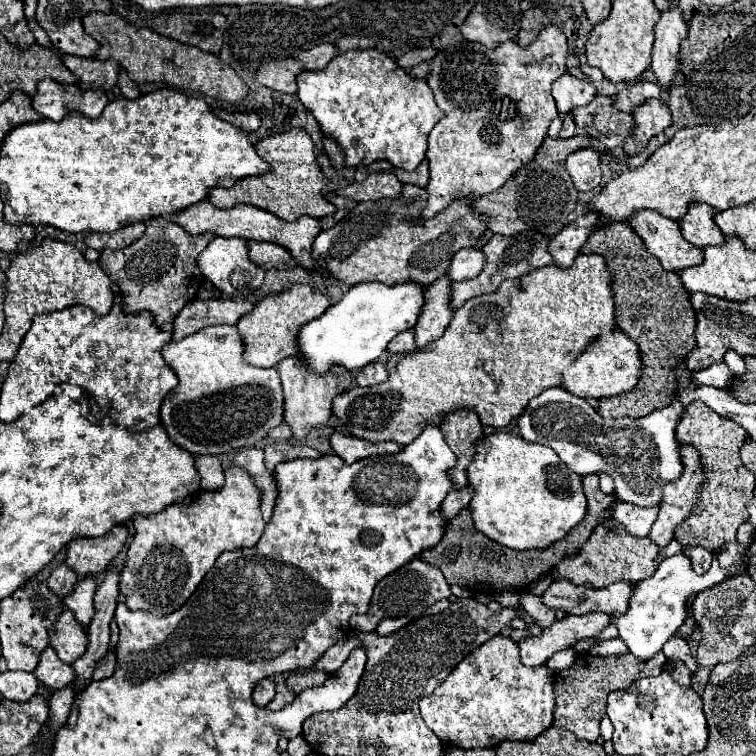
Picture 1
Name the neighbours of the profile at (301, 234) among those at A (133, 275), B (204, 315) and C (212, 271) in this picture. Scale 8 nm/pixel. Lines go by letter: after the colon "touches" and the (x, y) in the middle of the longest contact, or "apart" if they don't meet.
A: touches (187, 230)
B: apart
C: touches (232, 237)

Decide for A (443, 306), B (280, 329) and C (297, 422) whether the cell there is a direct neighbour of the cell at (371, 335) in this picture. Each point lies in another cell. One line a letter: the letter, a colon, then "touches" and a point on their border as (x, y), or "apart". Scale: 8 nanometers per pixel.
A: touches (422, 309)
B: touches (307, 323)
C: touches (326, 371)

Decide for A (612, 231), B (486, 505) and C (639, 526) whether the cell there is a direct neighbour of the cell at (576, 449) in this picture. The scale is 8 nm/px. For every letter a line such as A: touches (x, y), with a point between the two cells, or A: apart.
A: touches (633, 416)
B: touches (553, 451)
C: touches (638, 505)

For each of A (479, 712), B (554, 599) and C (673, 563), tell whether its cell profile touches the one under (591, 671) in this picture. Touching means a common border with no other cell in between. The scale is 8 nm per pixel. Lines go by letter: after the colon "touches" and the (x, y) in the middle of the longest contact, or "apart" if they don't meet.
A: touches (554, 698)
B: apart
C: touches (624, 653)

